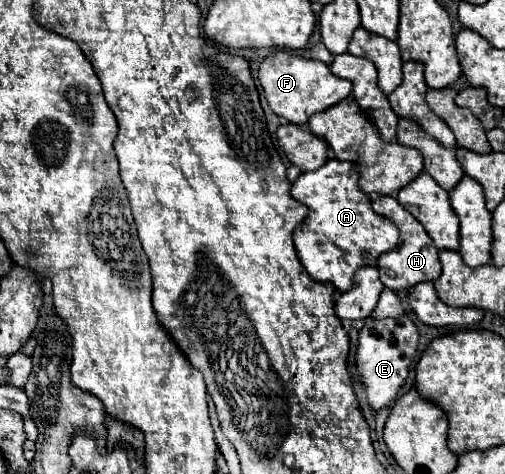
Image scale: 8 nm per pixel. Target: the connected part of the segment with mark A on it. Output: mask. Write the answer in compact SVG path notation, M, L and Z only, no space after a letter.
M328 160L318 170L300 174L298 180L292 184L292 198L310 208L306 220L294 230L294 246L298 252L298 258L312 280L322 284L330 282L338 292L346 292L352 288L352 278L358 268L374 266L380 254L390 252L390 248L398 244L398 228L388 218L372 210L368 196L362 194L358 186L358 170L350 162Z

